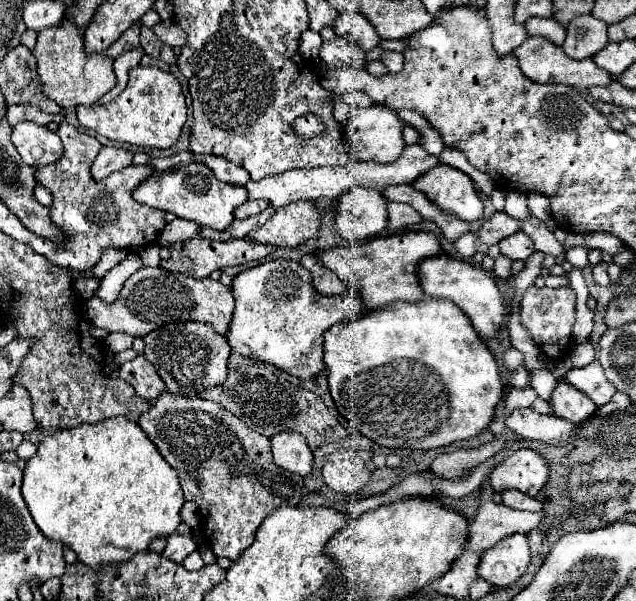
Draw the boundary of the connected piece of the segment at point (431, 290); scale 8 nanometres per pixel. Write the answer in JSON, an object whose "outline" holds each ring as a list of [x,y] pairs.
{"outline":[[[446,254],[424,258],[418,264],[418,282],[424,294],[432,298],[446,298],[458,304],[472,320],[472,326],[482,338],[496,338],[498,328],[504,324],[504,298],[496,286],[496,280],[482,268],[474,268],[466,260],[456,260]]]}

